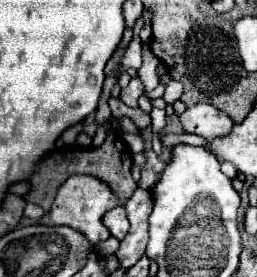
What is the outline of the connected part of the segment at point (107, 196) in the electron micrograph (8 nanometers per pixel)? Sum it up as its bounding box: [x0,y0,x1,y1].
[42,175,116,245]

